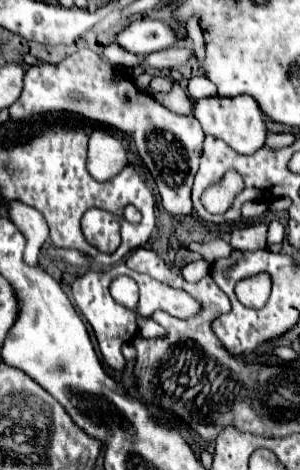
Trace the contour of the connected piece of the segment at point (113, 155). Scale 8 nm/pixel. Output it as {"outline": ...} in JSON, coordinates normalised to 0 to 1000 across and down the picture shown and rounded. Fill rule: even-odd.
{"outline":[[[317,272],[297,298],[297,336],[290,336],[297,370],[317,383],[350,387],[383,370],[397,370],[417,357],[417,349],[423,349],[423,328],[403,298],[390,298],[350,272]]]}

